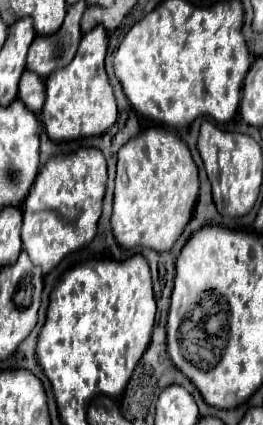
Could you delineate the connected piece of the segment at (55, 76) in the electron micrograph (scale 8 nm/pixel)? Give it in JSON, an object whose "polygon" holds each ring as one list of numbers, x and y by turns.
{"polygon":[[104,26,92,28,88,34,84,34,84,40,80,42,80,52,76,52,72,64,68,64,68,68,52,72,52,76,46,78,46,102,42,108,42,116,50,140,68,142,100,136,116,122,116,98,104,70,106,46,108,36]]}

